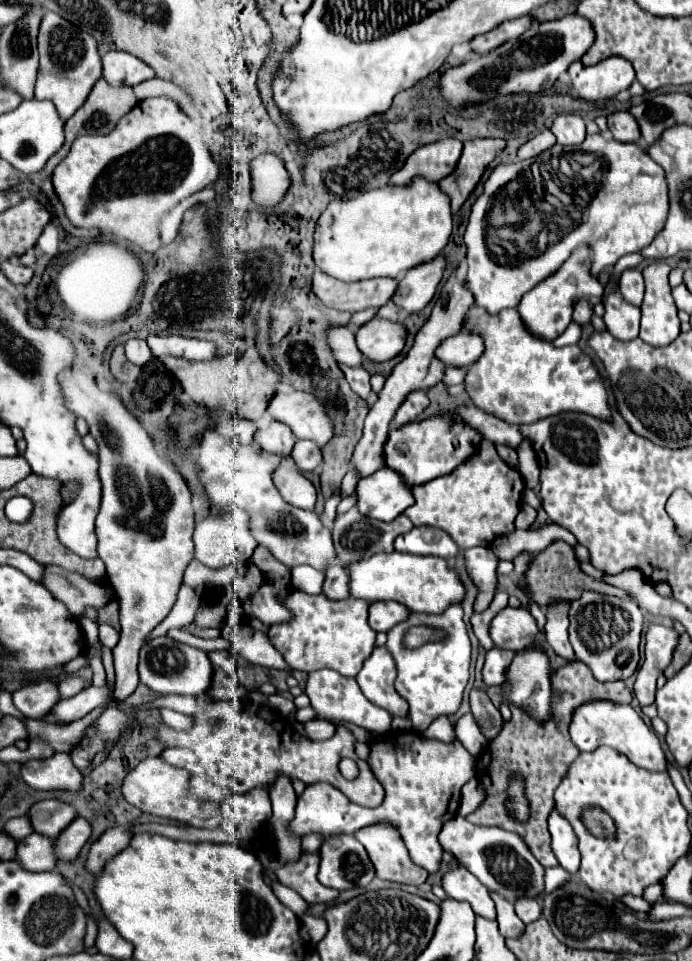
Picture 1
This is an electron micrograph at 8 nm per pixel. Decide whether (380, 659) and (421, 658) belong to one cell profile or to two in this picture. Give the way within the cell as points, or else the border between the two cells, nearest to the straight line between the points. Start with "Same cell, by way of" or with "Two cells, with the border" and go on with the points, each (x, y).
Two cells, with the border (385, 646), (390, 650), (396, 662), (397, 677), (395, 688), (409, 703), (408, 715)

